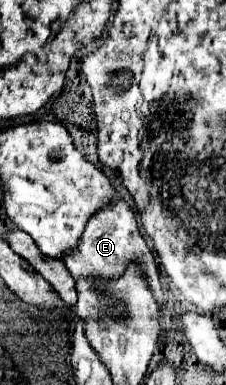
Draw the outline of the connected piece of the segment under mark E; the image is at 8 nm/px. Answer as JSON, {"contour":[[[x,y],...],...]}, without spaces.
{"contour":[[[116,199],[110,207],[100,209],[98,213],[94,213],[84,229],[84,235],[80,239],[80,245],[74,253],[68,253],[64,257],[64,265],[68,267],[68,271],[72,273],[74,279],[78,277],[104,277],[104,279],[112,279],[112,277],[122,277],[126,263],[138,263],[142,269],[142,275],[146,277],[150,291],[154,293],[154,299],[160,307],[160,317],[162,317],[162,305],[164,305],[164,291],[160,287],[158,281],[158,267],[154,261],[154,255],[150,251],[150,247],[146,245],[144,237],[138,231],[136,225],[136,217],[132,213],[132,209],[128,207],[126,201]]]}

